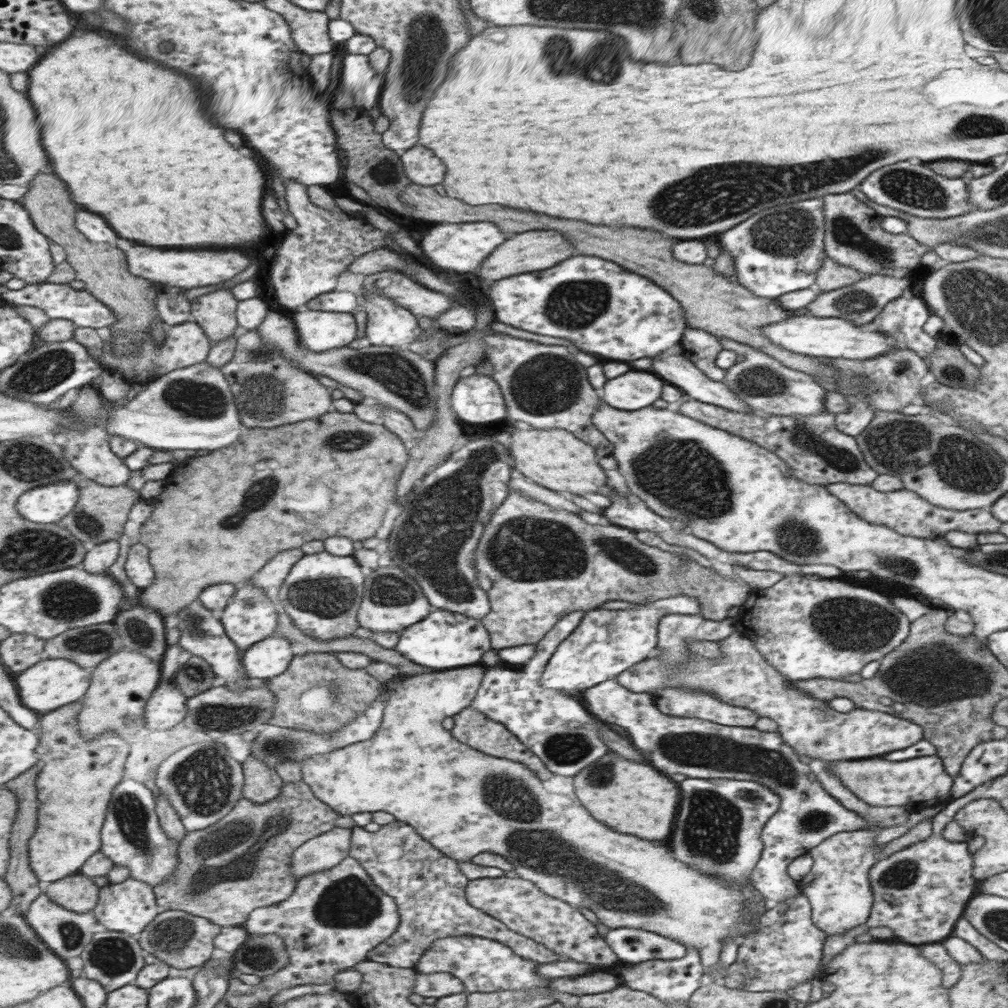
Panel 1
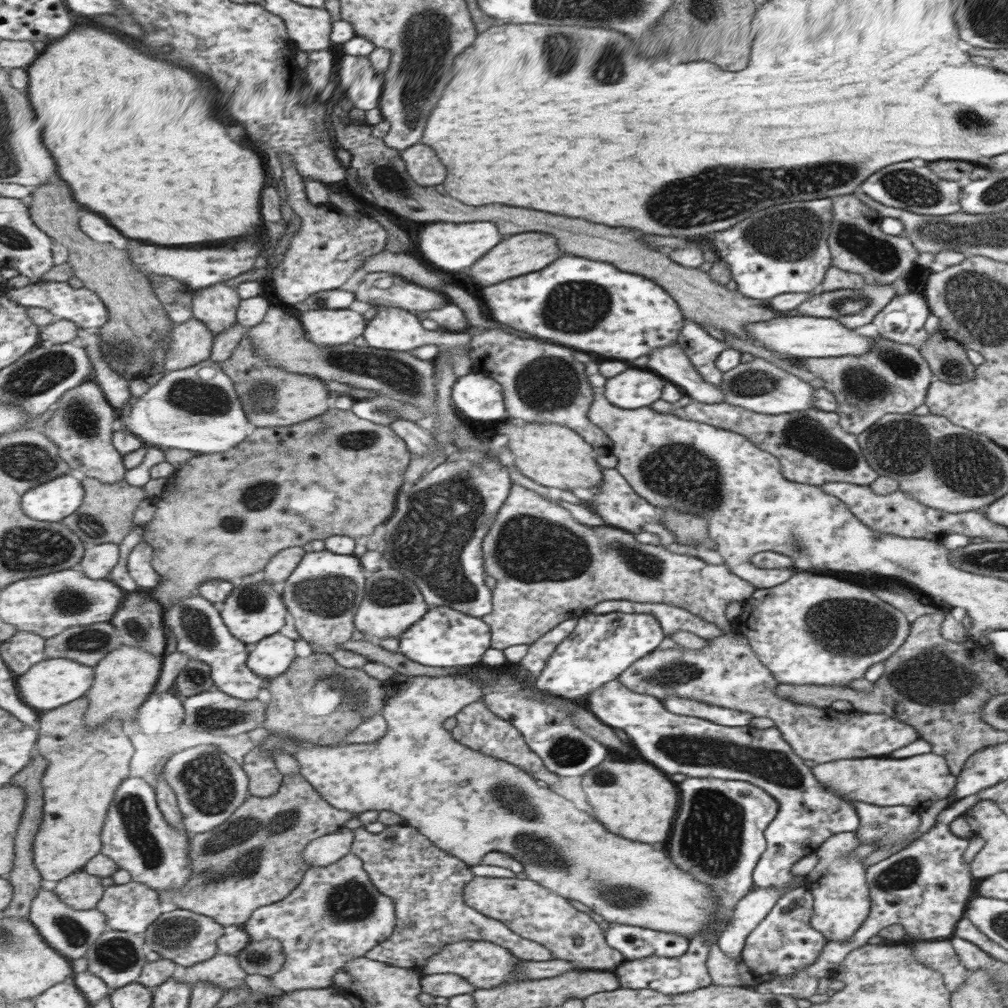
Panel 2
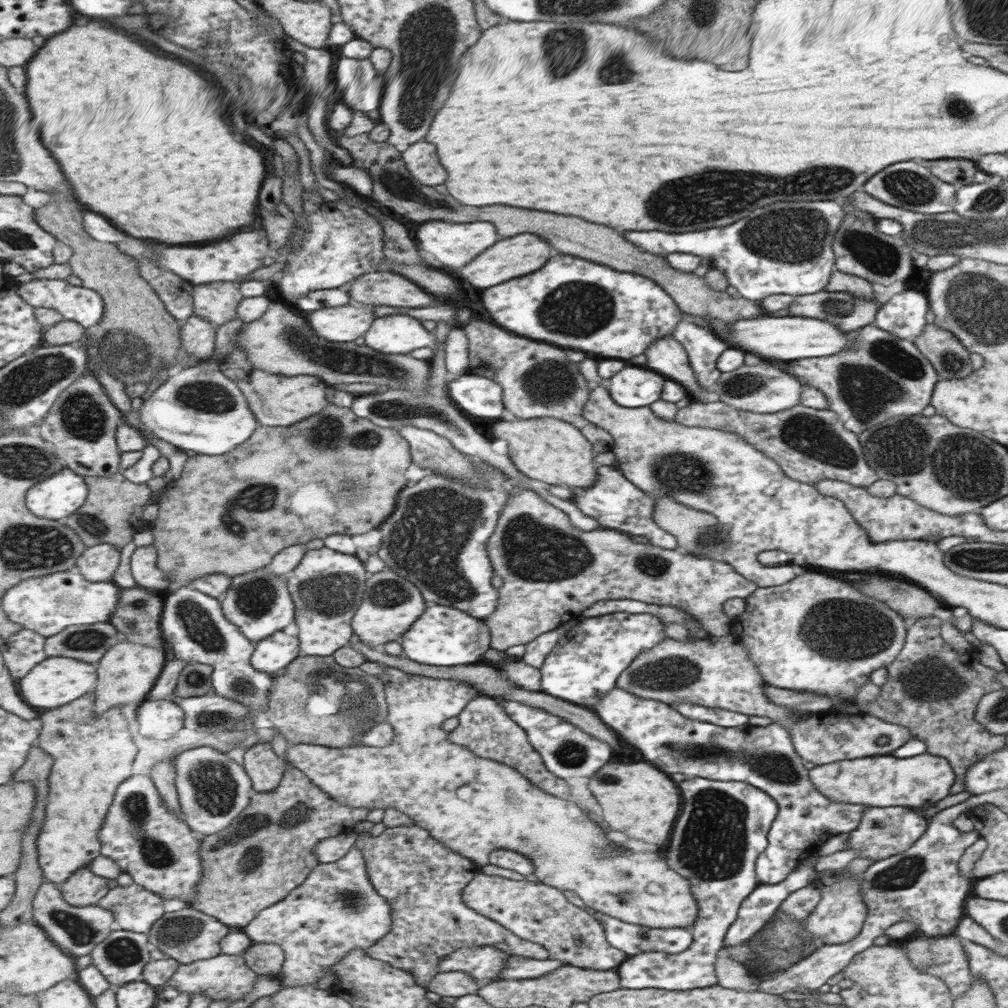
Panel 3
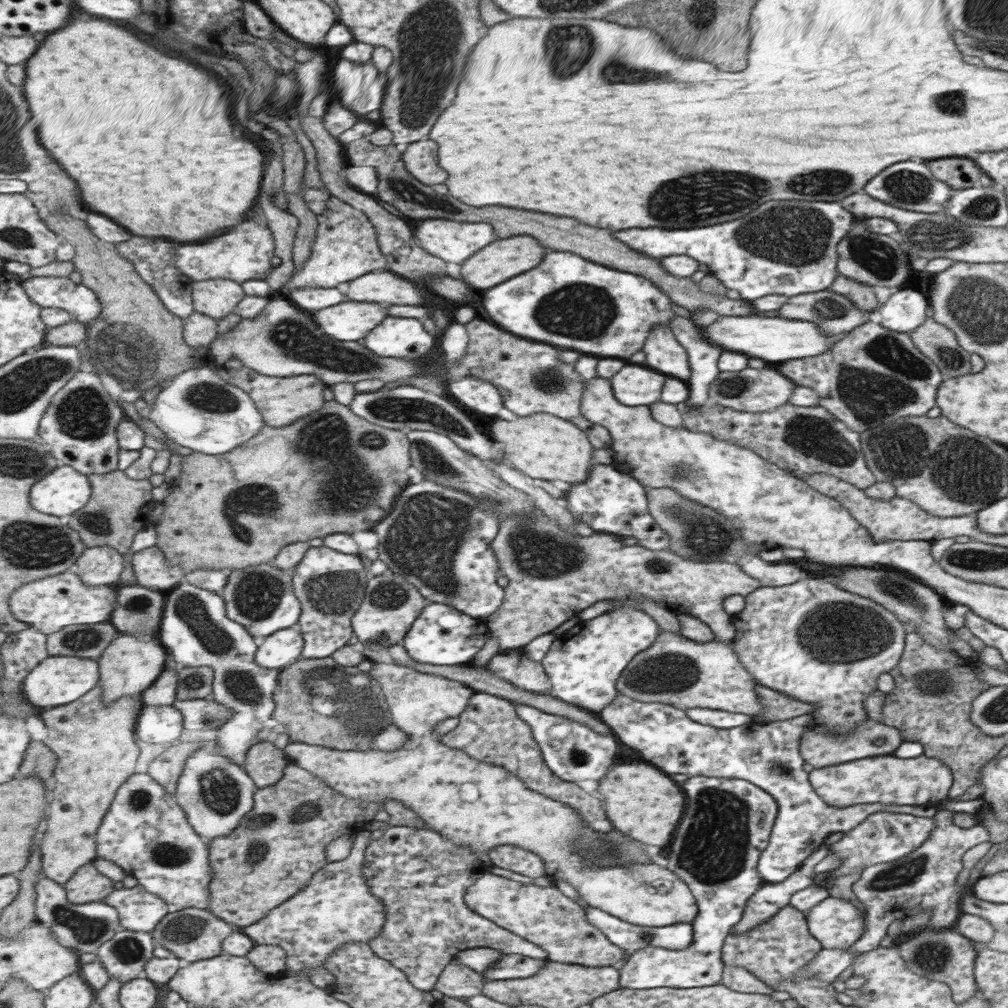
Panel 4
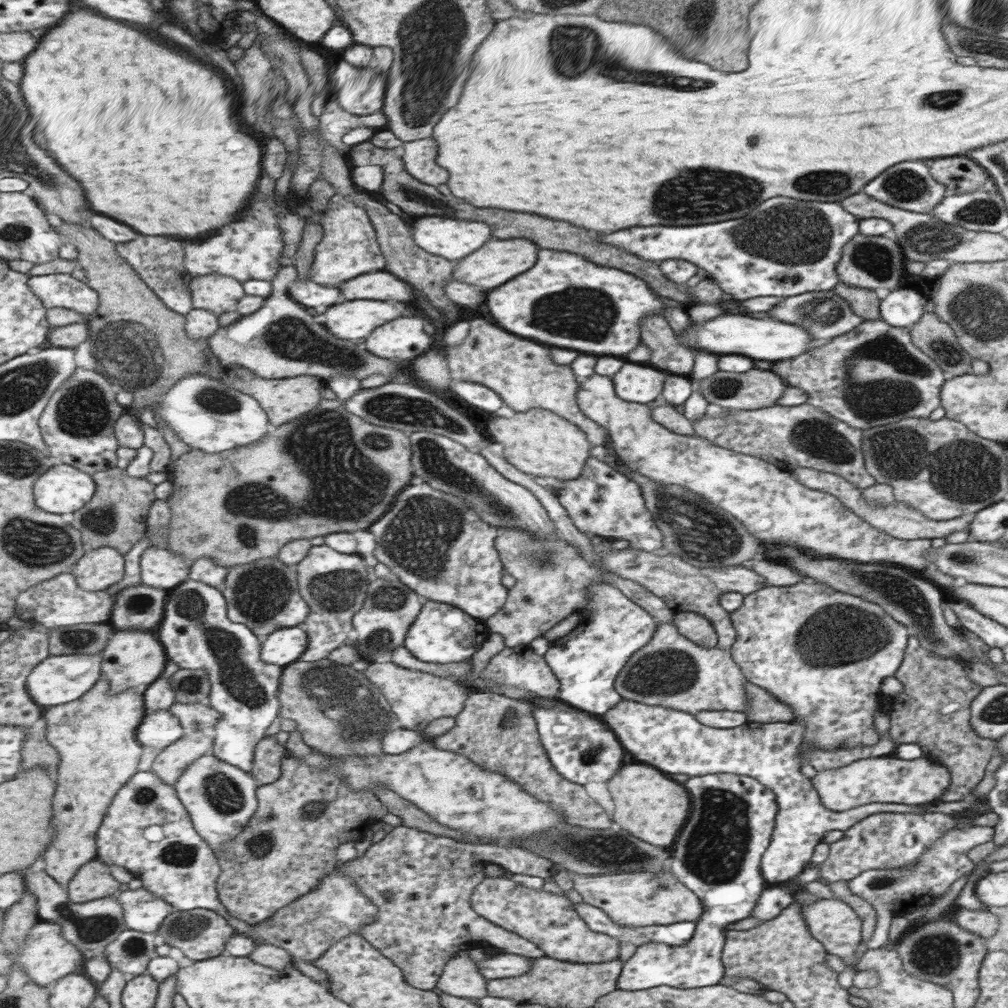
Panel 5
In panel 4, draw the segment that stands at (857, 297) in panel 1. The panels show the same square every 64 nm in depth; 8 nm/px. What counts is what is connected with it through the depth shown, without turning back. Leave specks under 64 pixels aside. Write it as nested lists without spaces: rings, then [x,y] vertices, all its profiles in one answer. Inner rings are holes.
[[[825,289],[789,297],[777,312],[769,314],[819,324],[817,327],[831,336],[852,333],[857,326],[864,325],[869,320],[870,312],[861,312],[845,295]]]

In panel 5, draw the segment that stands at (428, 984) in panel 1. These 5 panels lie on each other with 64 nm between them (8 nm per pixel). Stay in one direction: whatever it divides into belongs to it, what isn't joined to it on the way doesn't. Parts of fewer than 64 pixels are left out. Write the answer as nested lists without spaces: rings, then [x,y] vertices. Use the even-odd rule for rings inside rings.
[[[459,950],[449,958],[436,982],[436,987],[441,992],[471,1001],[485,997],[488,994],[487,986],[487,980],[469,960],[467,950]]]

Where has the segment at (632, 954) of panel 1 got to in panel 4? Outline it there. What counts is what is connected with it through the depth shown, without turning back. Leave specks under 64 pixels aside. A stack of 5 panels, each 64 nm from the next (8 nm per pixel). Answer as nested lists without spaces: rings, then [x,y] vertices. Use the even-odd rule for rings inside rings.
[[[583,908],[585,918],[591,925],[596,926],[615,946],[621,947],[628,954],[645,948],[645,946],[659,946],[665,950],[683,950],[692,939],[692,924],[671,924],[671,926],[637,926],[615,918],[597,910],[597,908]]]

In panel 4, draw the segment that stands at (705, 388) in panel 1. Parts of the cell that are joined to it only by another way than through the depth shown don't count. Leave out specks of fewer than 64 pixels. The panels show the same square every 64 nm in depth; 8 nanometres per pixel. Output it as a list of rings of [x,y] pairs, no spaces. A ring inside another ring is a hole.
[[[657,324],[650,333],[653,338],[645,342],[645,364],[665,376],[689,380],[690,368],[687,354],[673,337],[669,325]]]

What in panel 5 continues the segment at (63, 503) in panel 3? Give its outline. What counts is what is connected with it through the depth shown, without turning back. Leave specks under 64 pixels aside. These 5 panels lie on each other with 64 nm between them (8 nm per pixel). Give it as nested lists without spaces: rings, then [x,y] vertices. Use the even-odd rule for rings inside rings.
[[[65,463],[51,467],[34,486],[37,506],[45,512],[70,517],[96,494],[93,475]]]

